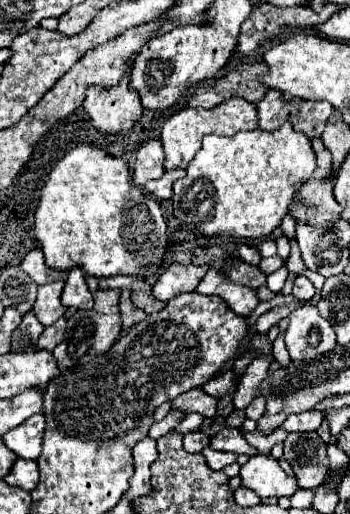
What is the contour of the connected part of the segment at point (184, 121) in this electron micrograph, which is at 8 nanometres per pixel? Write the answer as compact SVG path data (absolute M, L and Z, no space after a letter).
M229 98L221 102L215 108L203 110L203 108L183 108L175 112L161 130L161 142L165 148L165 168L187 168L187 164L193 160L197 150L201 148L201 138L205 134L217 134L217 136L233 136L241 130L255 130L257 128L257 108L241 98Z

